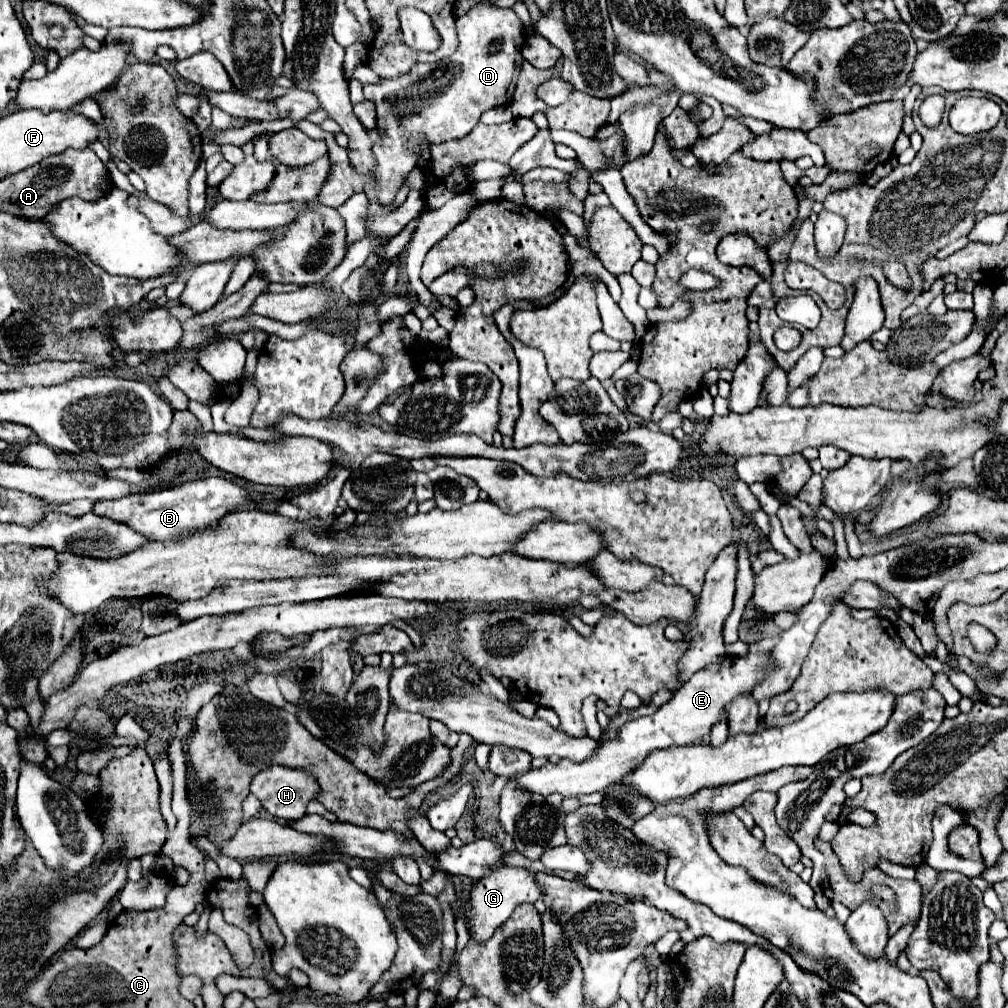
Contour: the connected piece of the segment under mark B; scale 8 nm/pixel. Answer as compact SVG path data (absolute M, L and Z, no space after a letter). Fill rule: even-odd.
M207 477L145 495L131 495L113 501L97 501L93 505L93 513L109 515L115 521L131 525L133 529L137 529L139 533L143 533L153 541L167 541L167 539L175 541L195 531L217 529L225 515L233 513L237 507L247 503L247 497L249 493L237 483L223 477Z

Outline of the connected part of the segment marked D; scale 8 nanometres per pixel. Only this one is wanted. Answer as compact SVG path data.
M477 5L467 15L457 19L459 47L445 61L437 63L417 63L407 75L397 79L383 79L377 85L365 85L365 99L377 105L377 127L381 139L375 143L377 171L379 171L379 189L377 195L383 203L395 203L395 195L401 189L405 177L417 167L421 159L421 139L427 143L445 143L451 139L465 137L477 123L481 113L491 107L501 107L511 101L513 89L517 85L519 69L523 65L521 47L525 43L525 27L513 9L493 9L487 5Z

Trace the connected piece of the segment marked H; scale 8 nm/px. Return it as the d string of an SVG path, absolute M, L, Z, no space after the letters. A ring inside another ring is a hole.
M273 765L253 777L251 793L271 815L297 821L305 815L307 803L315 799L317 781L301 769Z

